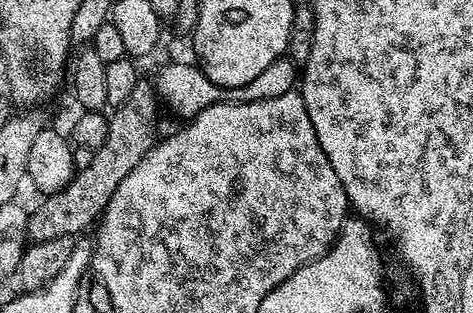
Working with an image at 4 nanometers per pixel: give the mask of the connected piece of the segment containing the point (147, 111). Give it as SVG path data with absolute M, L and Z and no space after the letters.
M140 80L125 104L110 111L107 120L109 136L105 136L105 144L95 150L89 168L78 171L67 187L56 194L46 195L43 203L28 213L27 236L31 242L57 240L57 236L66 234L79 236L82 230L92 229L91 222L98 223L102 219L104 208L109 204L113 192L117 192L117 184L121 184L121 180L125 180L125 176L129 176L129 172L141 164L143 157L155 145L155 121L159 118L159 108L161 101L156 87L150 81Z

